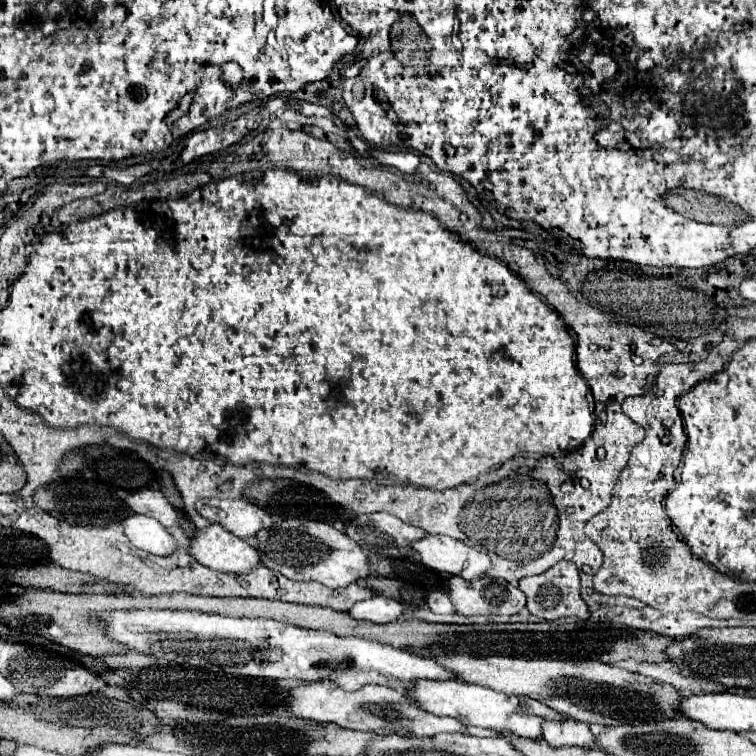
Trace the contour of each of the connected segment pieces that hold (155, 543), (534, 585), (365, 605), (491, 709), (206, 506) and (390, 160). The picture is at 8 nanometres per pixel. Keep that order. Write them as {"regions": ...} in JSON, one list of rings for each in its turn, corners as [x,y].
{"regions":[[[[130,515],[122,521],[124,533],[132,541],[134,547],[168,557],[178,549],[178,541],[168,533],[166,527],[162,527],[156,519],[146,515]]],[[[558,561],[554,567],[550,567],[548,571],[534,575],[534,577],[524,577],[520,581],[520,589],[524,591],[524,595],[528,597],[528,611],[532,615],[538,615],[546,621],[554,621],[566,615],[576,615],[580,619],[588,619],[590,611],[584,603],[584,599],[580,597],[580,575],[576,565],[568,563],[568,561]]],[[[374,595],[366,601],[358,601],[348,611],[350,617],[356,617],[360,621],[372,621],[372,623],[390,623],[402,617],[402,605],[398,601],[392,601],[382,595]]],[[[418,681],[414,689],[408,691],[412,699],[424,707],[426,711],[434,715],[446,715],[454,717],[464,725],[474,725],[482,729],[490,729],[496,733],[512,733],[518,737],[528,739],[540,739],[542,737],[542,723],[544,721],[564,721],[566,717],[542,701],[536,701],[532,697],[508,697],[504,693],[492,691],[482,685],[470,685],[460,681]]],[[[202,499],[196,503],[196,509],[208,521],[224,525],[224,529],[242,539],[254,537],[260,529],[272,529],[276,525],[268,511],[246,499]]],[[[380,151],[380,165],[394,167],[402,173],[414,173],[420,165],[420,157],[416,153],[410,153],[410,151],[400,151],[400,153]]]]}

